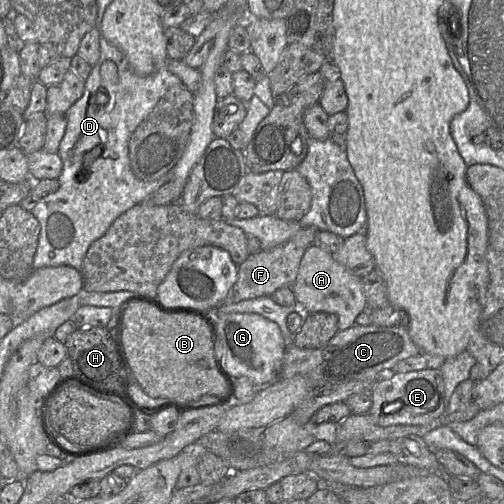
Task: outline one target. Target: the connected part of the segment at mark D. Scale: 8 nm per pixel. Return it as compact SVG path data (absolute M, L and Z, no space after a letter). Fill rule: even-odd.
M102 35L99 39L99 60L91 69L85 80L83 95L70 107L66 113L67 126L60 143L58 155L63 162L62 172L58 178L59 189L40 199L31 211L40 225L38 247L33 261L33 270L44 267L71 266L81 273L83 259L90 245L109 229L111 224L125 211L143 202L161 186L173 180L172 169L154 181L142 181L132 172L128 155L128 142L138 125L151 113L159 99L166 91L181 85L179 77L172 74L167 67L161 68L149 76L138 76L130 68L122 52L110 44ZM106 61L113 61L118 71L118 81L109 86L106 91L108 102L104 106L97 106L96 93L104 89L101 85L101 66Z

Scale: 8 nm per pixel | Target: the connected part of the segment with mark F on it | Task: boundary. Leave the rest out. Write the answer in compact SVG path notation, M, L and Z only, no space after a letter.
M302 227L284 244L250 254L243 263L238 265L238 279L218 305L230 305L260 296L271 296L282 287L291 287L296 281L301 259L305 251L314 243L318 231L317 227Z

